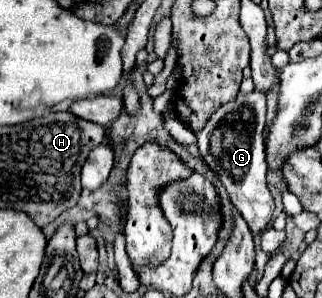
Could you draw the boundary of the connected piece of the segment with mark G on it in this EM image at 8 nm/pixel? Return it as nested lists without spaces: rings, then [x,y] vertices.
[[[249,93],[237,95],[233,101],[221,105],[205,123],[205,129],[195,133],[199,153],[209,163],[209,167],[221,177],[227,187],[235,207],[245,217],[253,237],[261,235],[261,231],[271,223],[273,217],[273,197],[265,183],[265,143],[263,143],[263,127],[265,127],[265,95]]]

